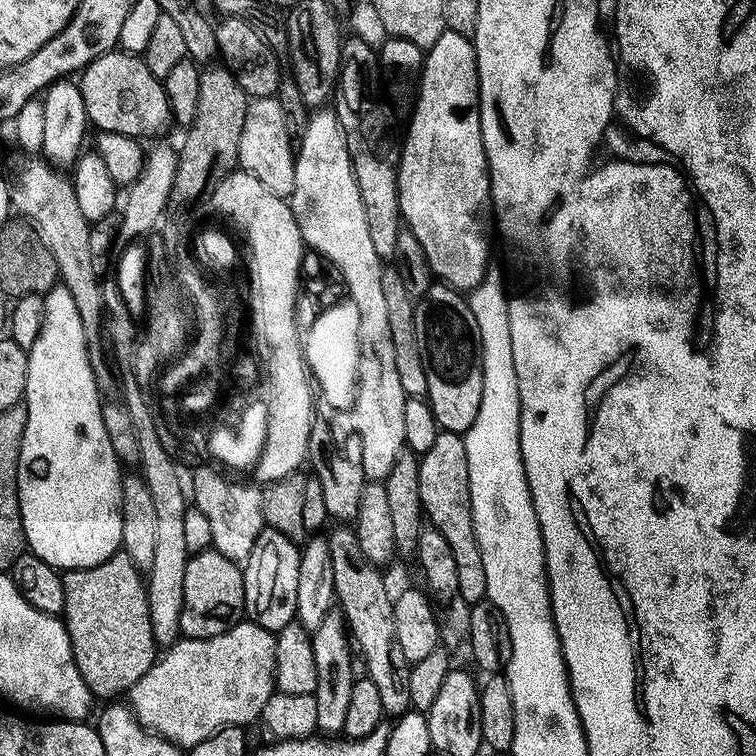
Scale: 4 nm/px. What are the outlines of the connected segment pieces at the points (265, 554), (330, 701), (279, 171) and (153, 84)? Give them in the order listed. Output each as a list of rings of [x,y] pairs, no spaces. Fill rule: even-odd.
[[[265,526],[258,534],[254,550],[249,554],[244,569],[244,607],[253,624],[273,634],[281,632],[296,620],[298,602],[298,570],[301,549],[293,540]]]
[[[343,611],[328,612],[326,618],[322,618],[322,626],[311,633],[310,639],[316,671],[316,691],[312,693],[312,703],[318,710],[316,727],[324,734],[340,734],[343,733],[346,710],[350,706],[350,690],[354,690],[356,685],[352,676],[353,649],[350,647],[350,633]]]
[[[276,96],[266,98],[255,98],[249,103],[246,110],[246,123],[242,126],[242,142],[238,142],[239,167],[245,172],[254,174],[262,186],[274,190],[274,194],[288,198],[294,191],[294,170],[296,169],[296,158],[294,155],[294,140],[286,130],[286,114],[282,114],[282,106]]]
[[[113,50],[94,58],[79,73],[82,102],[86,106],[89,125],[93,129],[137,138],[160,136],[173,123],[170,102],[161,80],[150,74],[143,55]]]

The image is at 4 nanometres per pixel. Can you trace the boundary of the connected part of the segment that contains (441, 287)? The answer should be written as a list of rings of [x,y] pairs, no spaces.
[[[434,282],[428,287],[427,296],[423,297],[415,305],[416,310],[416,333],[418,334],[418,350],[422,354],[422,366],[426,370],[426,390],[428,405],[434,414],[434,418],[438,422],[438,426],[445,432],[465,433],[470,430],[470,426],[474,426],[474,418],[478,418],[478,406],[482,406],[482,334],[478,334],[478,322],[474,319],[474,314],[470,310],[467,299],[457,289],[451,288],[449,284],[443,282]]]

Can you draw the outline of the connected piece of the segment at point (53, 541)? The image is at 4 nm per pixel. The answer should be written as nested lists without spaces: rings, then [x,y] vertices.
[[[62,286],[50,289],[44,296],[44,317],[40,323],[40,333],[34,346],[28,349],[28,377],[23,403],[28,409],[28,421],[20,443],[18,494],[20,495],[20,513],[24,523],[24,538],[27,547],[38,558],[42,558],[42,562],[46,562],[51,568],[57,570],[98,566],[102,562],[106,562],[106,558],[121,551],[122,548],[122,510],[120,509],[122,465],[110,446],[110,438],[106,434],[106,426],[102,422],[102,410],[100,409],[102,397],[96,389],[94,374],[91,372],[90,362],[87,360],[86,339],[82,334],[82,309],[74,306],[74,298],[70,294],[70,290],[66,290]]]

